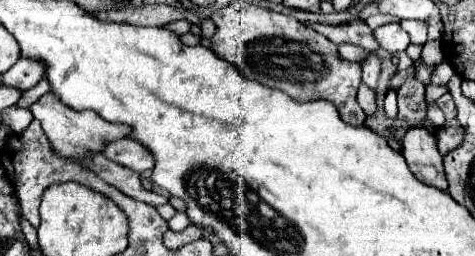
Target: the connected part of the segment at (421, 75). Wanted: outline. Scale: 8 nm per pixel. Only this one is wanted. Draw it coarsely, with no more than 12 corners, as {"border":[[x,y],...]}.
{"border":[[421,59],[415,63],[415,79],[425,87],[431,85],[435,65]]}

